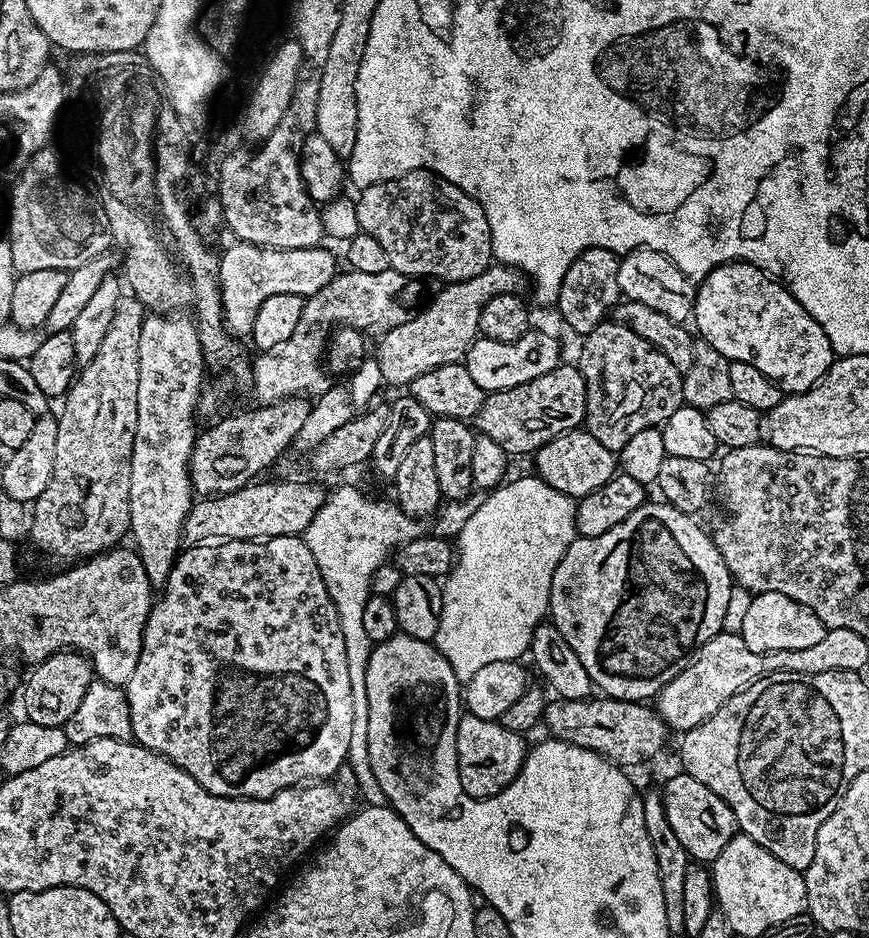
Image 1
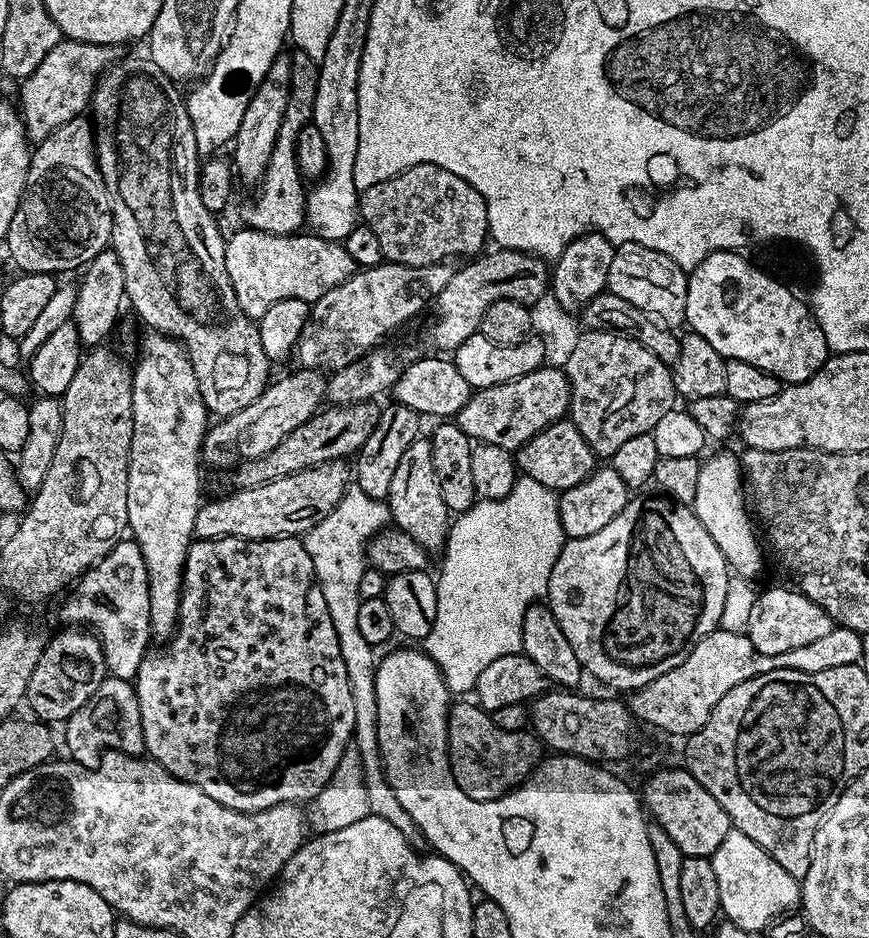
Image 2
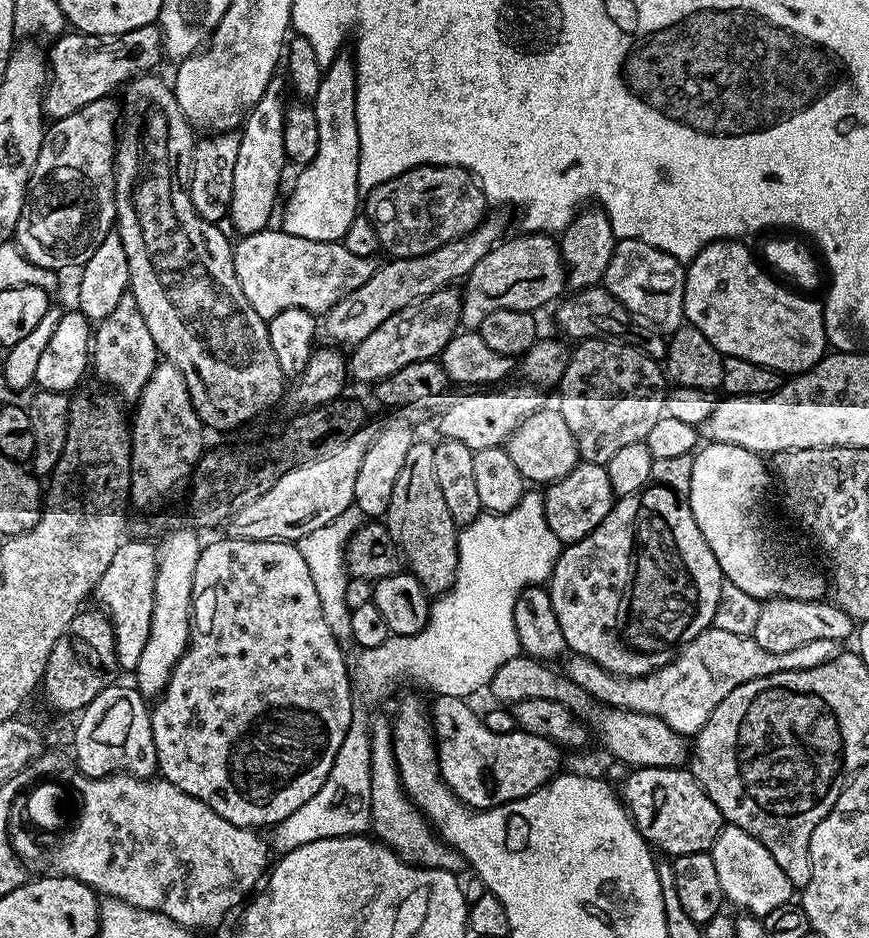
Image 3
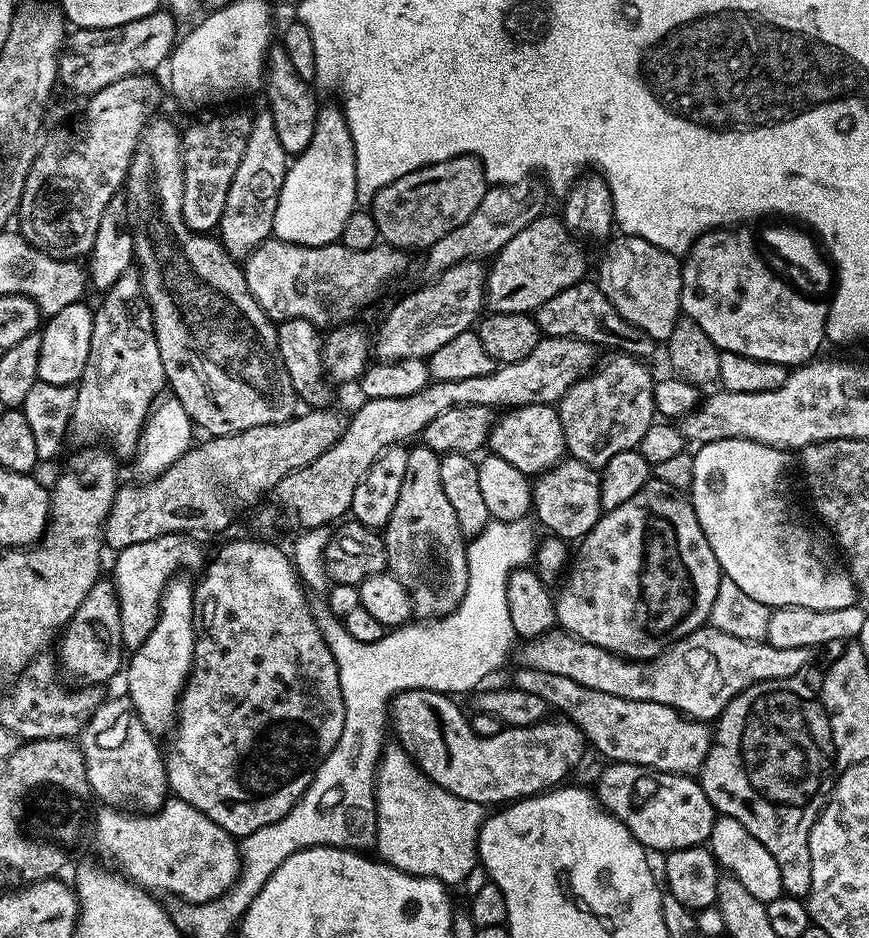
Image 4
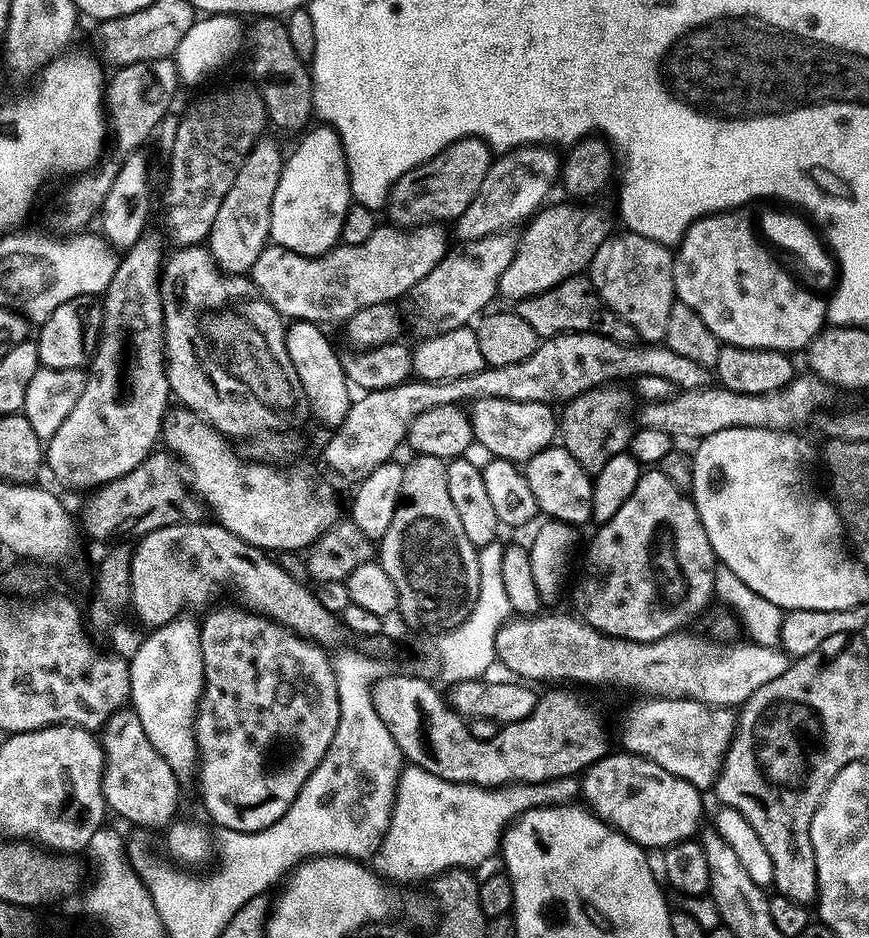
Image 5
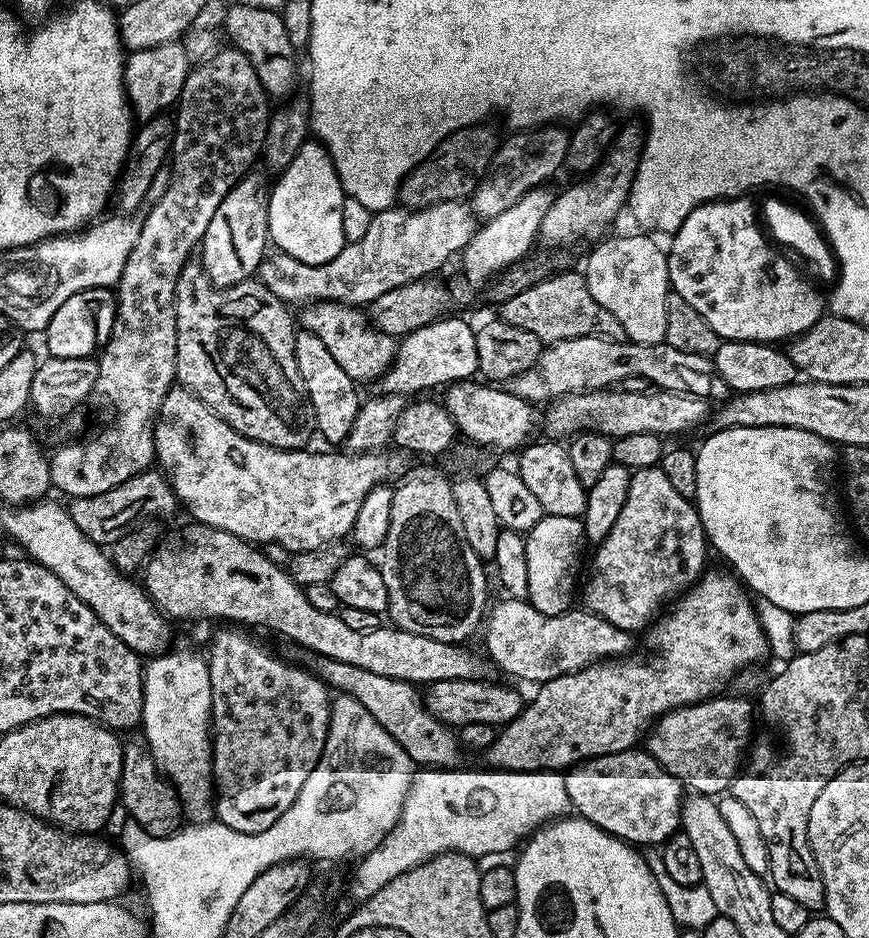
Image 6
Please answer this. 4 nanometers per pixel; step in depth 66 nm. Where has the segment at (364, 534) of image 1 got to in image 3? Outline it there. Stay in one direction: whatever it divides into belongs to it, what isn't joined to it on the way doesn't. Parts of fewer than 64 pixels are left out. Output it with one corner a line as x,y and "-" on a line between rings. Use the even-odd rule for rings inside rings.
355,506
342,510
334,522
326,522
318,530
310,530
298,541
302,558
306,558
306,567
310,570
310,578
314,580
314,590
318,590
318,602
322,602
322,615
326,618
326,626
341,642
351,641
352,627
350,614
352,609
346,606
346,586
349,582
348,567
344,565
344,547
348,540
359,530
362,515
-
373,715
368,722
370,734
370,810
372,811
371,831
375,839
399,854
407,864
415,864
417,868
437,868
447,872
459,873
460,867
466,864
463,856
456,849
445,844
434,831
429,819
412,802
411,796
404,791
404,784
400,780
400,771
396,768
396,759
392,749
392,725
389,717

